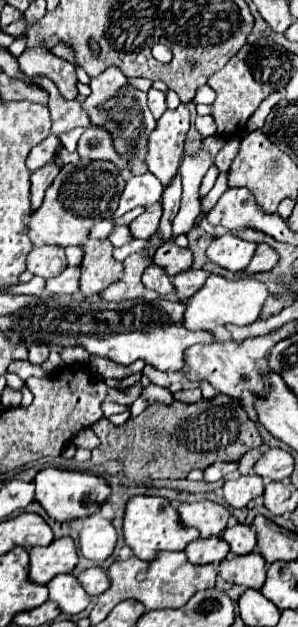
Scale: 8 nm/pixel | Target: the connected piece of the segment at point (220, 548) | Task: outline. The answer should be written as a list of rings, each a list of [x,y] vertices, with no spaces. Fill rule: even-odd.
[[[212,536],[208,540],[194,540],[186,548],[186,556],[192,564],[220,564],[222,560],[226,560],[228,552],[228,542],[224,542],[220,536]]]

